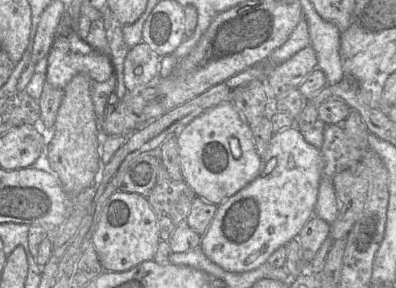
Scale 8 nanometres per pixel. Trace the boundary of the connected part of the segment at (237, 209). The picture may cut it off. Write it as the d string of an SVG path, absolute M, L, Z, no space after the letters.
M289 127L273 134L268 150L261 158L260 175L218 205L208 229L201 236L200 247L204 254L226 271L245 272L263 265L277 248L296 238L314 215L324 169L321 150L309 144L297 127Z

